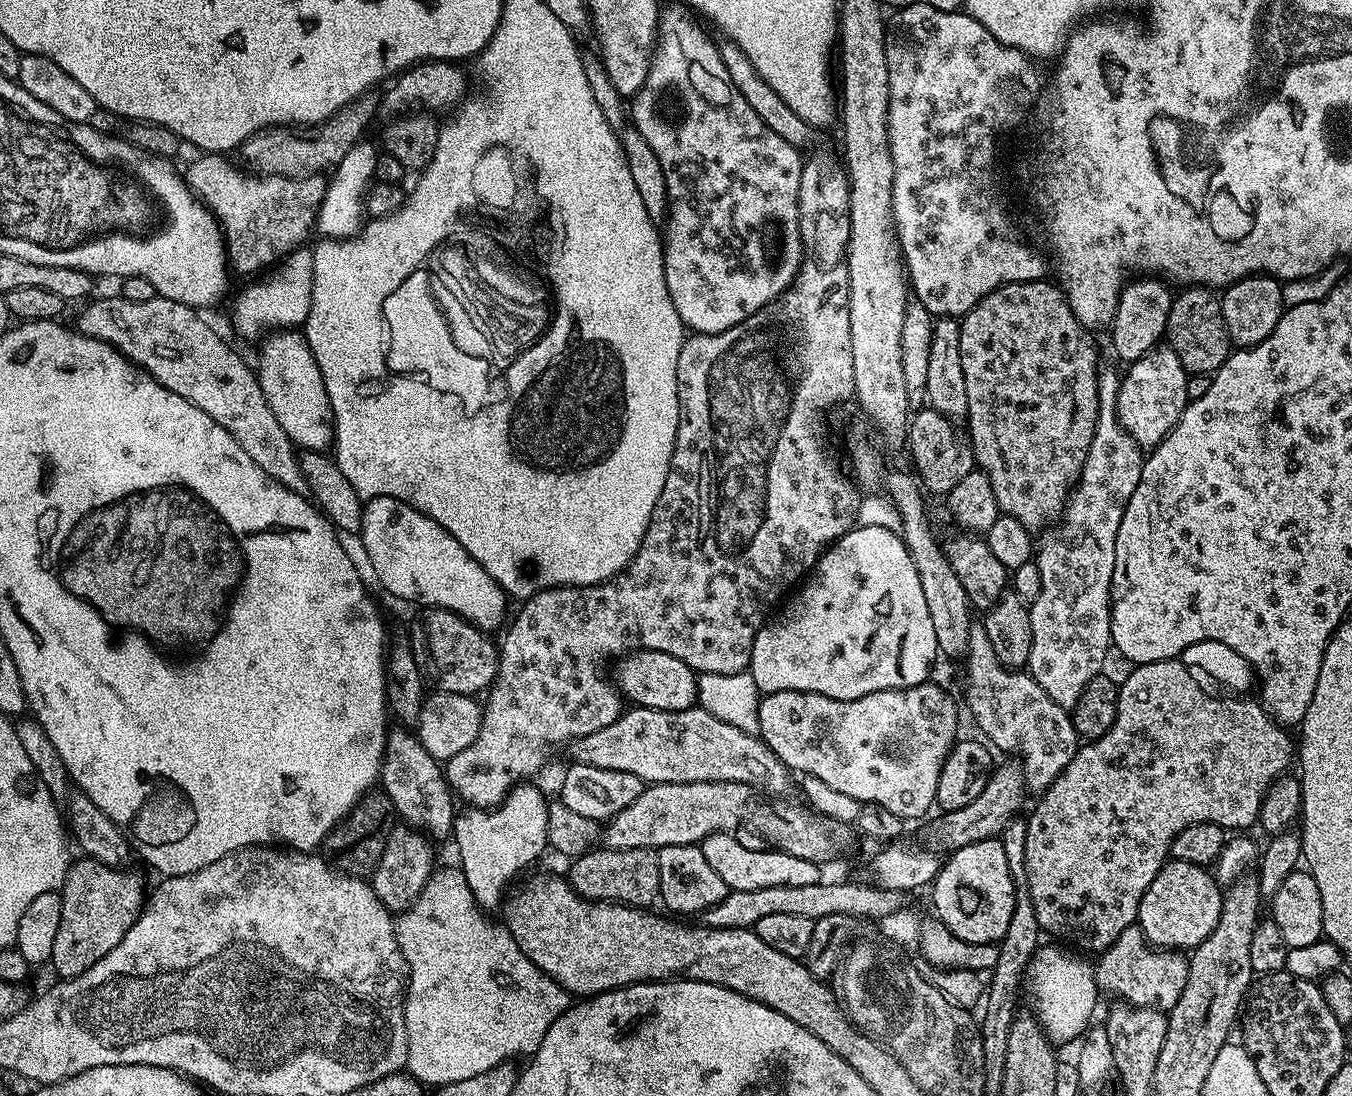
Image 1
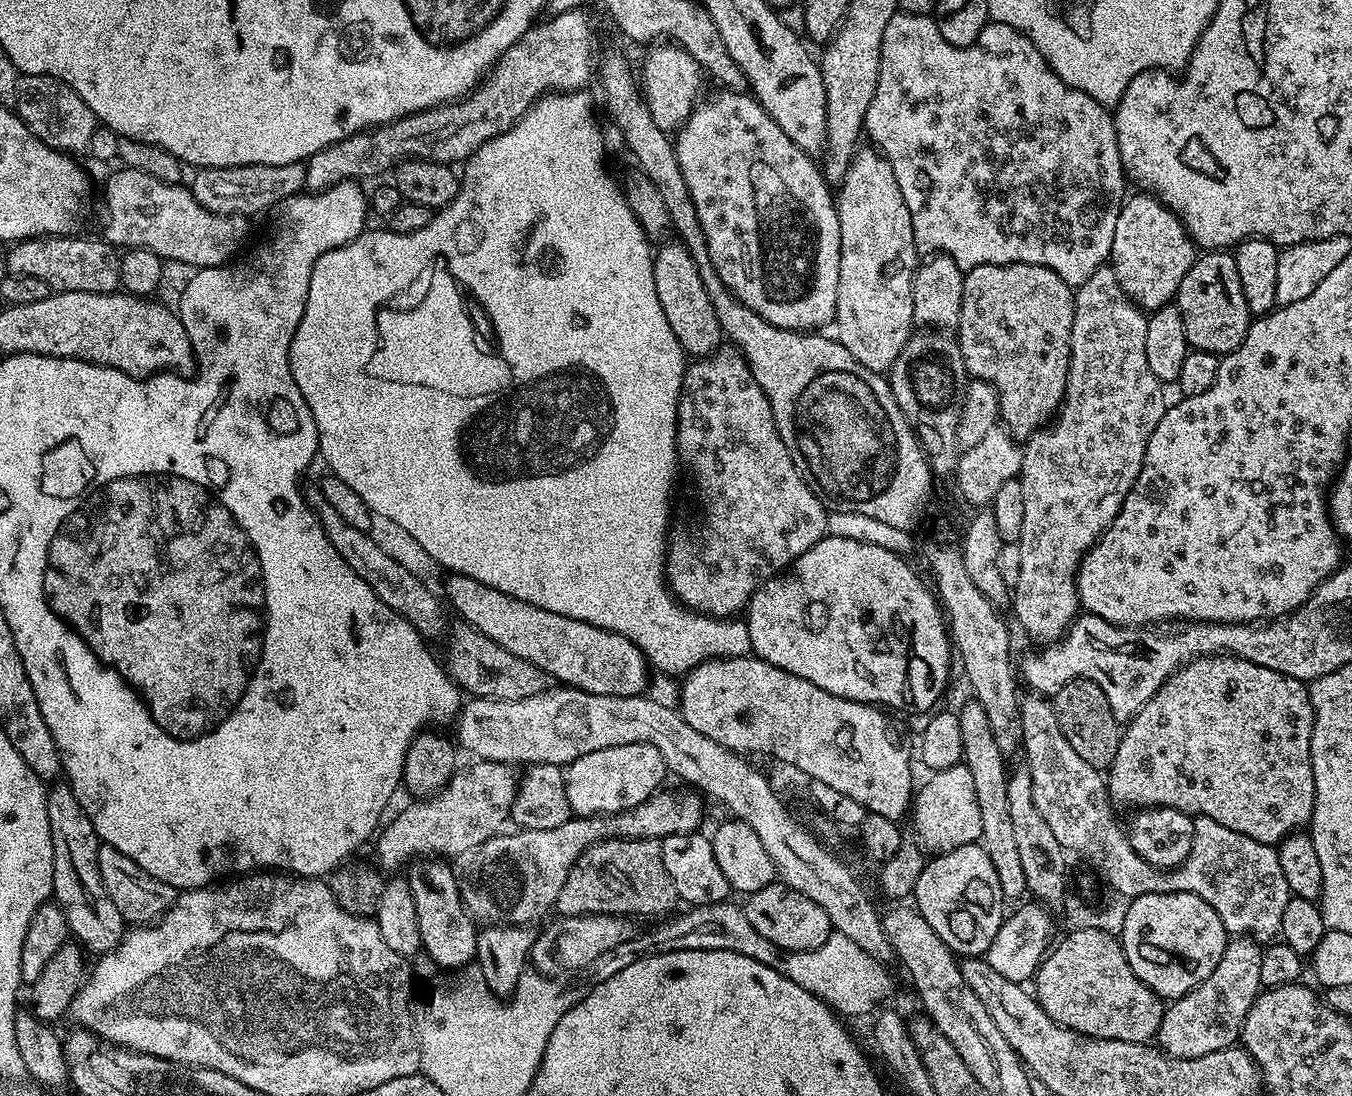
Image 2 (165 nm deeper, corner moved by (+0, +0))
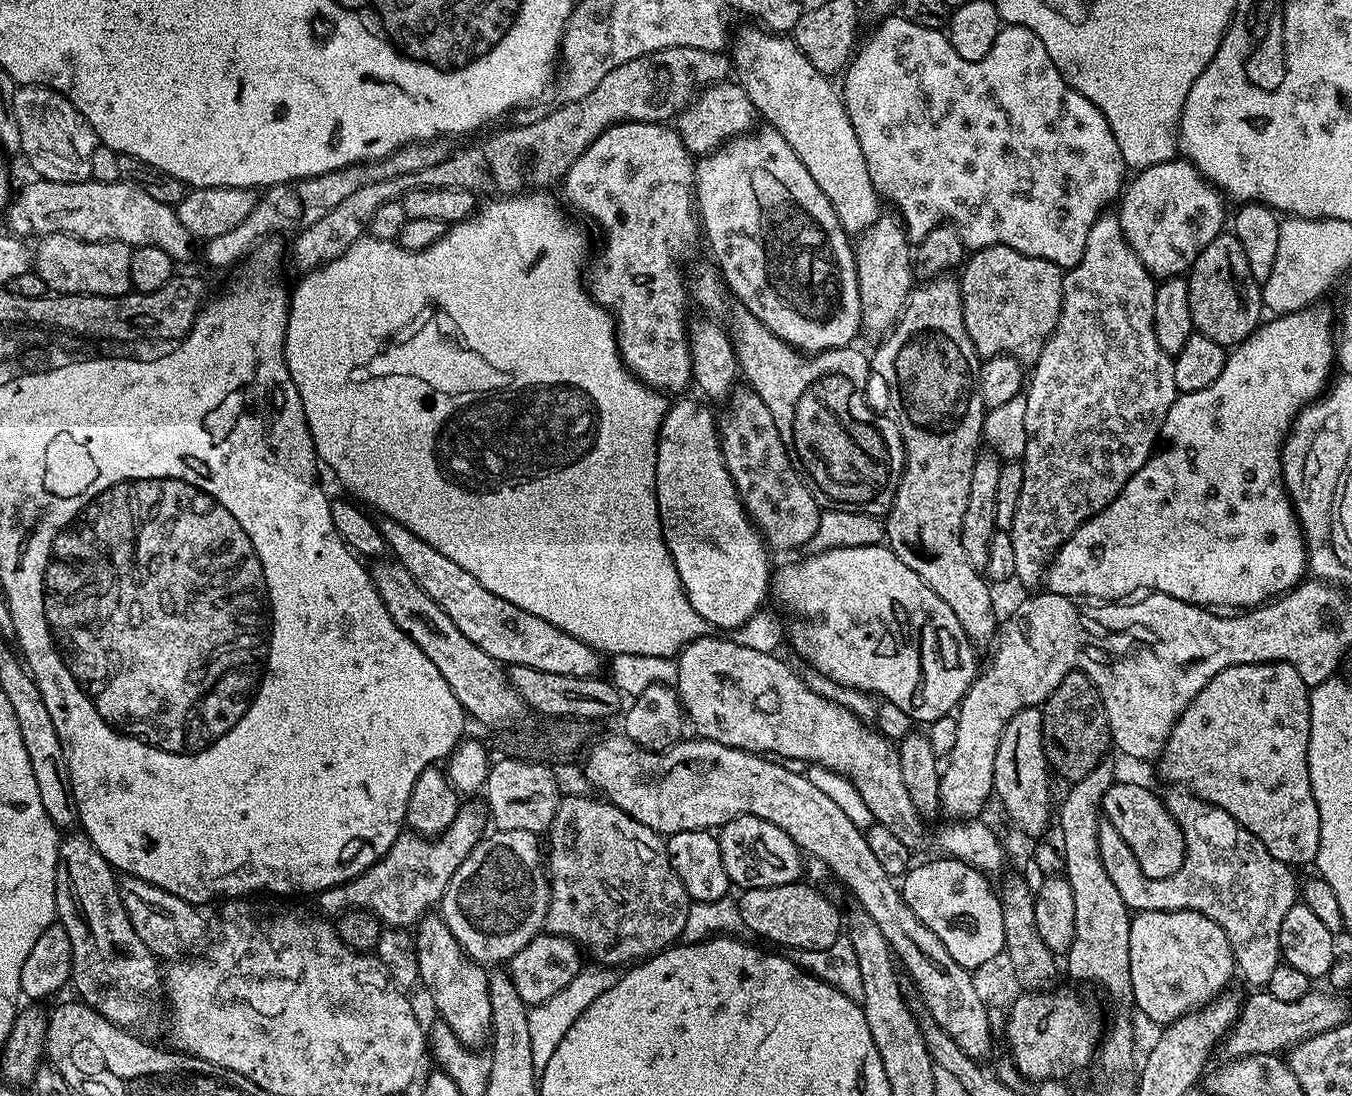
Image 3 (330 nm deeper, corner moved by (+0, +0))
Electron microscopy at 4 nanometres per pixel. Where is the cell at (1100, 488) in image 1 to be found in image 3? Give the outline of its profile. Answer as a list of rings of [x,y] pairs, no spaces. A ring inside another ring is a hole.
[[[1101,214],[1094,222],[1090,230],[1090,238],[1086,238],[1086,250],[1080,264],[1064,272],[1064,301],[1060,317],[1056,323],[1056,329],[1052,337],[1046,342],[1042,354],[1034,362],[1030,372],[1030,383],[1026,388],[1026,450],[1022,457],[1024,466],[1024,481],[1022,482],[1022,494],[1018,498],[1018,506],[1014,510],[1014,522],[1010,529],[1014,546],[1014,559],[1016,561],[1017,577],[1028,580],[1032,576],[1032,556],[1040,552],[1040,548],[1055,550],[1061,544],[1073,536],[1091,516],[1096,516],[1114,498],[1118,498],[1120,491],[1130,482],[1130,478],[1148,461],[1160,438],[1160,428],[1164,425],[1166,414],[1172,403],[1176,401],[1177,391],[1174,382],[1173,357],[1158,346],[1158,338],[1154,334],[1154,298],[1156,297],[1157,281],[1148,268],[1140,261],[1138,254],[1128,239],[1124,237],[1124,231],[1120,225],[1119,215]]]

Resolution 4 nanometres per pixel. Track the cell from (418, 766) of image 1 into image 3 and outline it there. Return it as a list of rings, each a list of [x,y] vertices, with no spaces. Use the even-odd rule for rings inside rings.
[[[429,914],[415,925],[414,943],[420,971],[419,983],[428,987],[441,1018],[448,1023],[445,1024],[447,1031],[453,1032],[465,1048],[479,1049],[479,1044],[483,1040],[485,1043],[492,1031],[488,993],[489,969],[464,953],[462,946],[454,938],[454,934],[450,934],[446,922],[439,915]]]

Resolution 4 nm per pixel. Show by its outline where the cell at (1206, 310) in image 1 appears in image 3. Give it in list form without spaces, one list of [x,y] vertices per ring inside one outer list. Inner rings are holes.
[[[1221,234],[1216,236],[1214,242],[1210,242],[1210,246],[1206,246],[1200,251],[1198,258],[1193,262],[1190,271],[1187,273],[1186,279],[1188,282],[1188,297],[1190,298],[1190,318],[1192,319],[1192,327],[1195,331],[1200,332],[1206,338],[1211,338],[1214,342],[1218,342],[1224,349],[1231,350],[1236,345],[1241,344],[1255,328],[1260,327],[1262,323],[1260,312],[1263,313],[1265,311],[1262,285],[1250,274],[1250,262],[1246,262],[1246,250],[1242,250],[1242,242],[1235,234]]]

